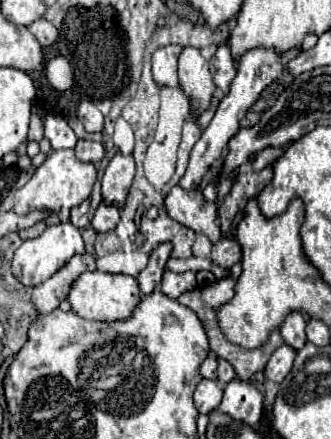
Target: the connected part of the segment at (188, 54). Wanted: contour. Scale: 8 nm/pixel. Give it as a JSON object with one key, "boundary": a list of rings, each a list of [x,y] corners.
{"boundary":[[[184,48],[178,58],[180,88],[192,104],[194,114],[202,114],[210,108],[214,96],[214,82],[208,72],[208,62],[202,58],[198,48]]]}

